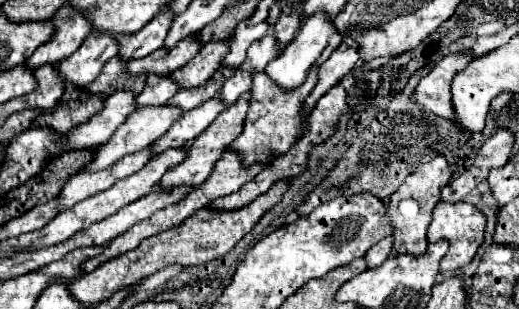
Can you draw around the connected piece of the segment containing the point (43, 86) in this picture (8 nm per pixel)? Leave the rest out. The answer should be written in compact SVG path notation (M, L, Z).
M47 63L45 67L37 67L35 77L37 77L37 89L23 97L25 109L37 109L37 107L53 109L59 103L65 89L57 63Z

